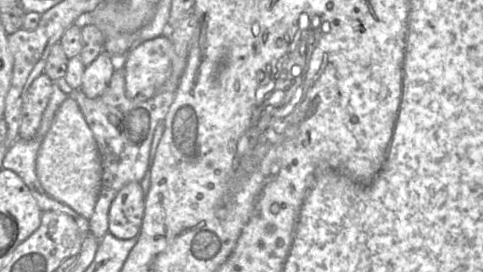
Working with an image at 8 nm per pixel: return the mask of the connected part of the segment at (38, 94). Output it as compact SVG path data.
M44 73L32 82L23 100L18 139L29 140L35 136L52 89L53 81Z

